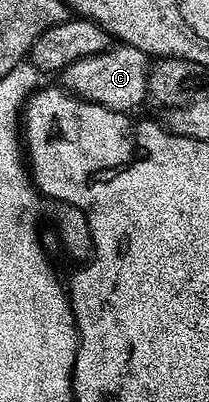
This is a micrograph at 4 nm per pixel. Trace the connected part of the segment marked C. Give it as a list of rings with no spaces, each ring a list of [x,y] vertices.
[[[113,43],[98,54],[90,54],[86,58],[78,58],[70,66],[66,66],[62,73],[63,87],[72,95],[82,100],[89,100],[95,104],[106,106],[115,112],[131,113],[132,108],[139,106],[143,100],[149,99],[148,69],[150,57],[142,50],[129,44]]]

